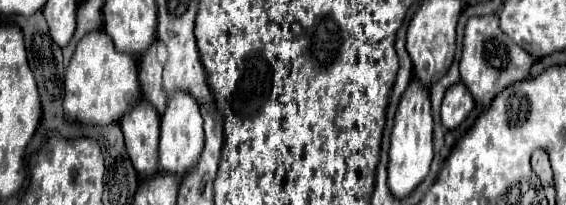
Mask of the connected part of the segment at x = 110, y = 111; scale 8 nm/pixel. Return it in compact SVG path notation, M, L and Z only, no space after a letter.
M93 30L85 34L65 72L65 116L83 124L111 124L121 120L121 116L141 98L137 80L137 60L129 52L119 52L111 38L103 30Z

